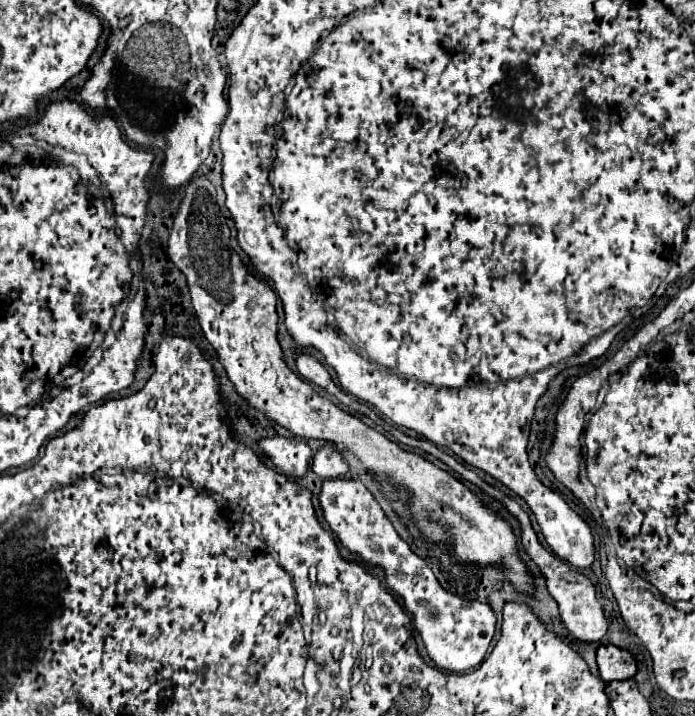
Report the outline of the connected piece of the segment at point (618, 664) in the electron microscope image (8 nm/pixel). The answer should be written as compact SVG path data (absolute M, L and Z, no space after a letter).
M603 644L597 650L597 664L599 664L601 678L605 682L627 680L627 678L633 678L637 672L635 658L627 650L621 650L613 644Z

